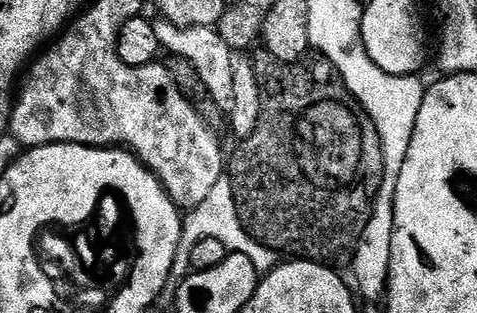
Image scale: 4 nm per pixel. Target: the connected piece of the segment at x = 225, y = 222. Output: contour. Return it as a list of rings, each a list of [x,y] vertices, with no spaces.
[[[223,175],[219,179],[219,183],[215,183],[211,195],[207,195],[207,199],[203,199],[203,203],[199,203],[194,209],[188,210],[184,214],[181,223],[181,242],[175,251],[175,259],[171,263],[169,272],[170,282],[174,286],[181,285],[183,279],[187,279],[190,273],[194,272],[191,267],[191,250],[194,249],[195,243],[199,243],[199,239],[219,239],[219,243],[223,243],[223,247],[229,253],[247,255],[247,259],[251,259],[251,263],[255,263],[258,274],[261,275],[269,273],[279,264],[278,254],[263,243],[256,241],[241,222],[241,213],[235,203],[233,184],[227,175]]]

